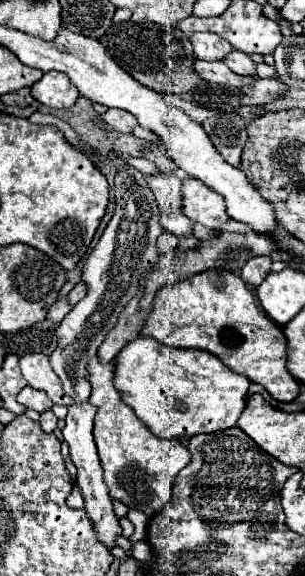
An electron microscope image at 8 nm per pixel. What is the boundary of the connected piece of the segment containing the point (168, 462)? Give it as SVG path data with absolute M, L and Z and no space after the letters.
M98 358L88 362L88 382L92 384L90 404L98 408L94 418L94 442L98 446L100 464L104 468L104 480L110 498L122 500L128 508L140 508L148 516L154 516L164 508L170 498L170 486L178 472L190 464L188 448L178 440L162 440L154 436L128 408L112 386L114 364L100 364Z

